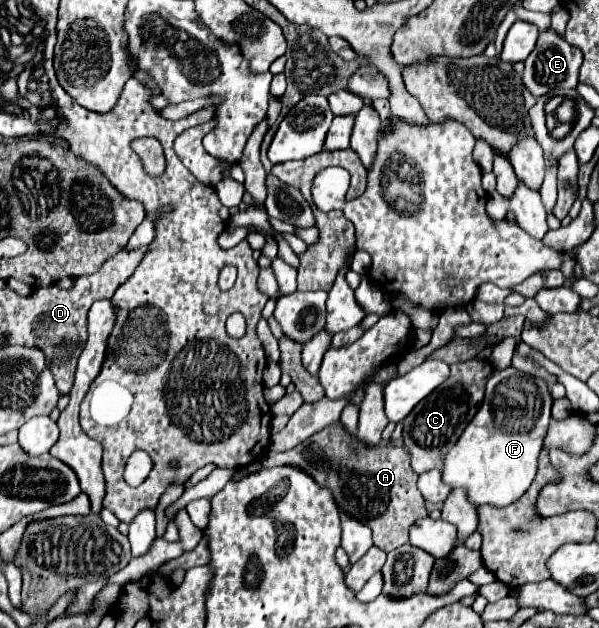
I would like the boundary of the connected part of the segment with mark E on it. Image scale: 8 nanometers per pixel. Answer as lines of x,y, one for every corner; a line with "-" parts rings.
551,27
539,31
539,43
535,45
533,53
525,59
525,71
521,75
523,85
531,91
531,95
541,97
553,89
573,89
579,83
579,67
583,61
581,49
569,45
559,33

